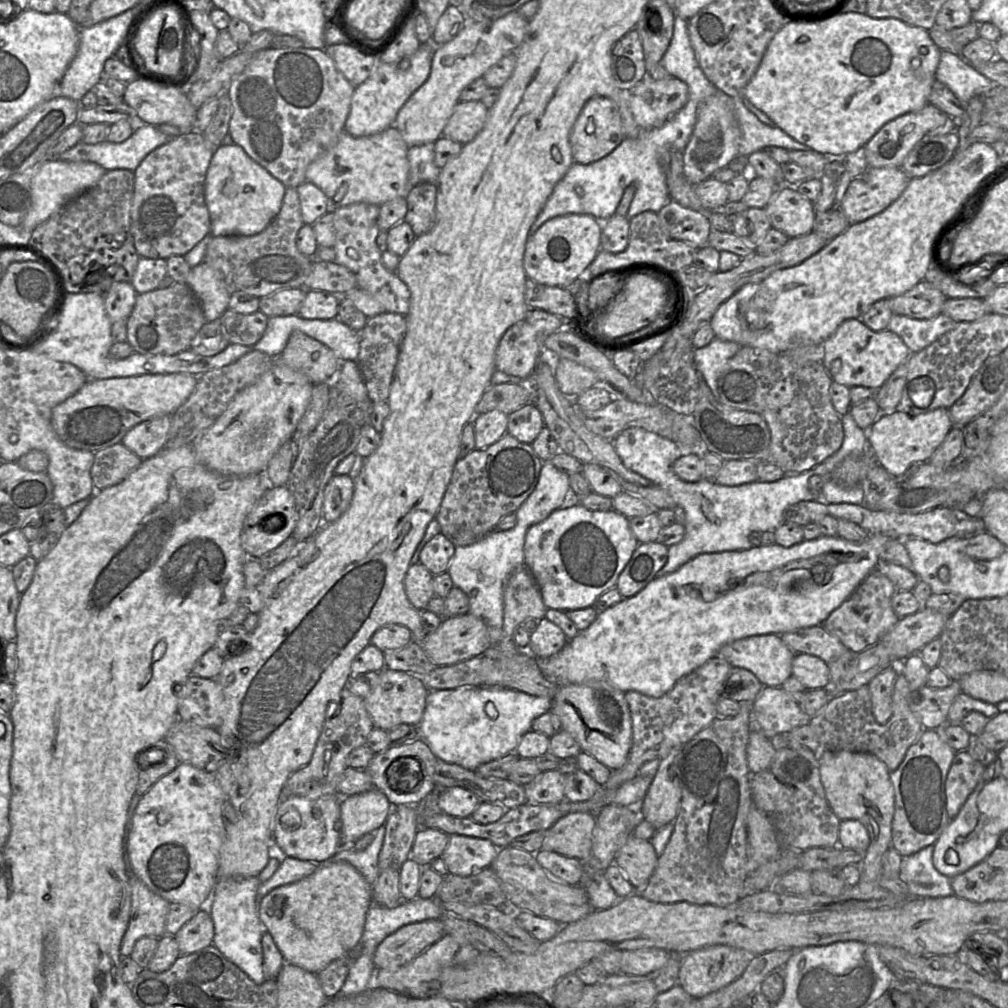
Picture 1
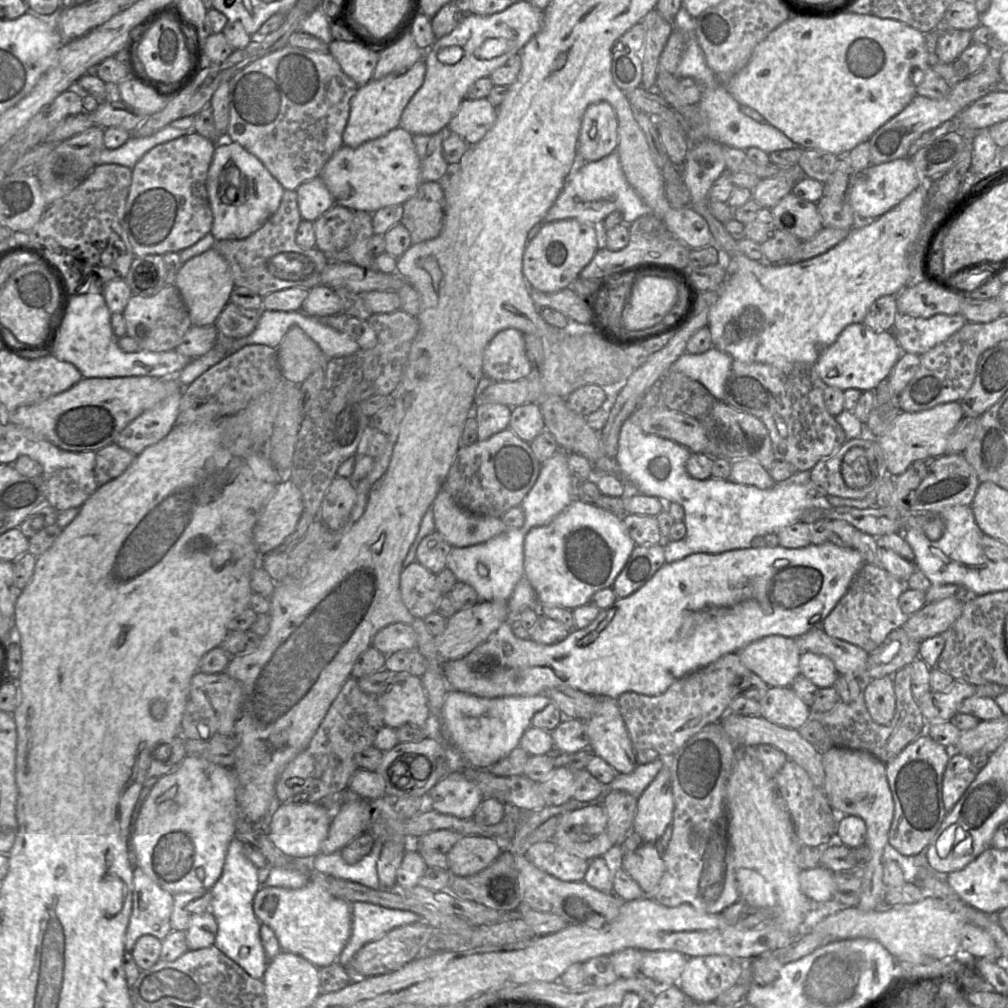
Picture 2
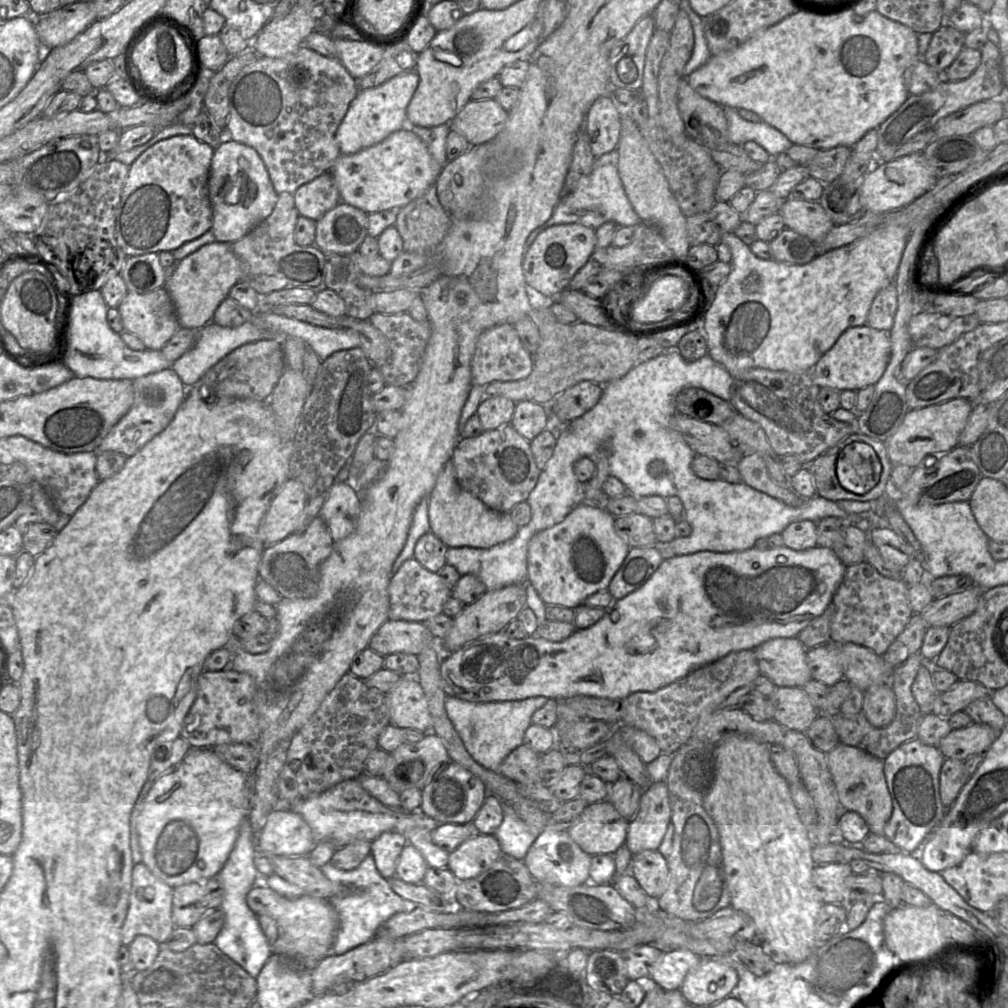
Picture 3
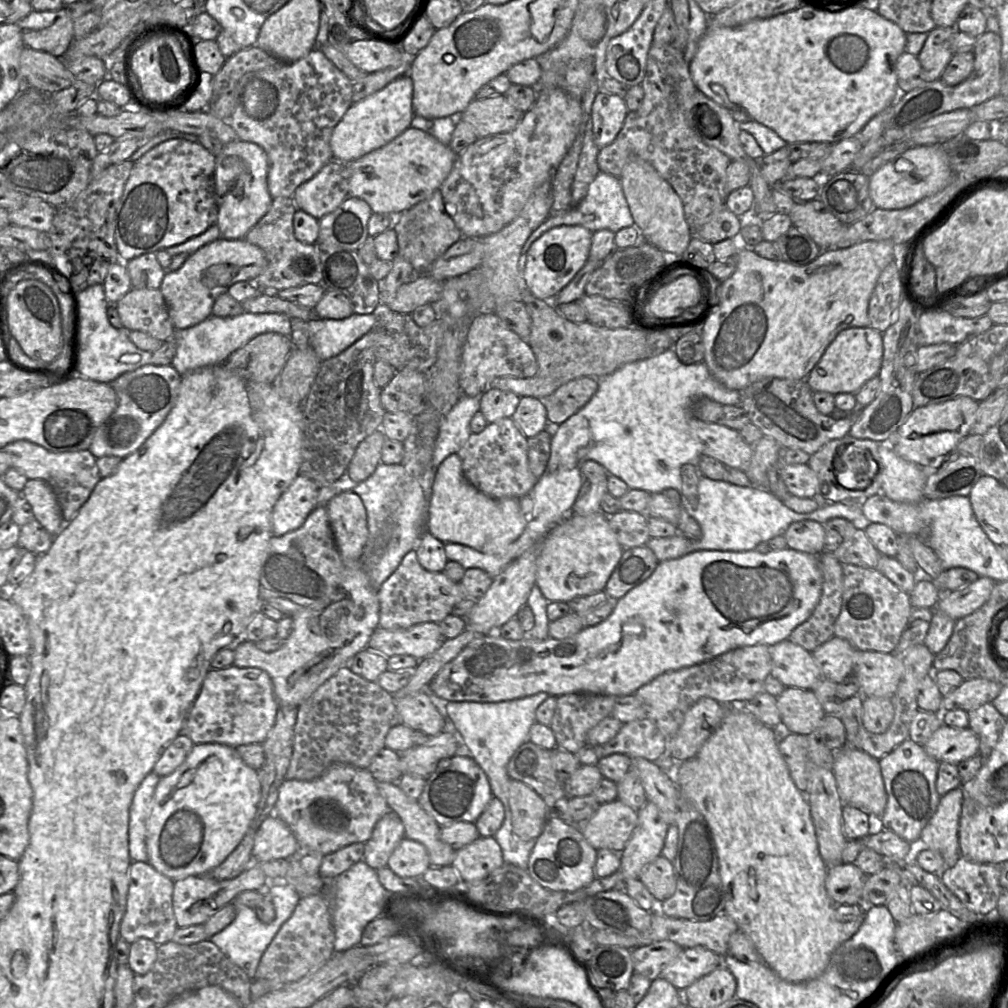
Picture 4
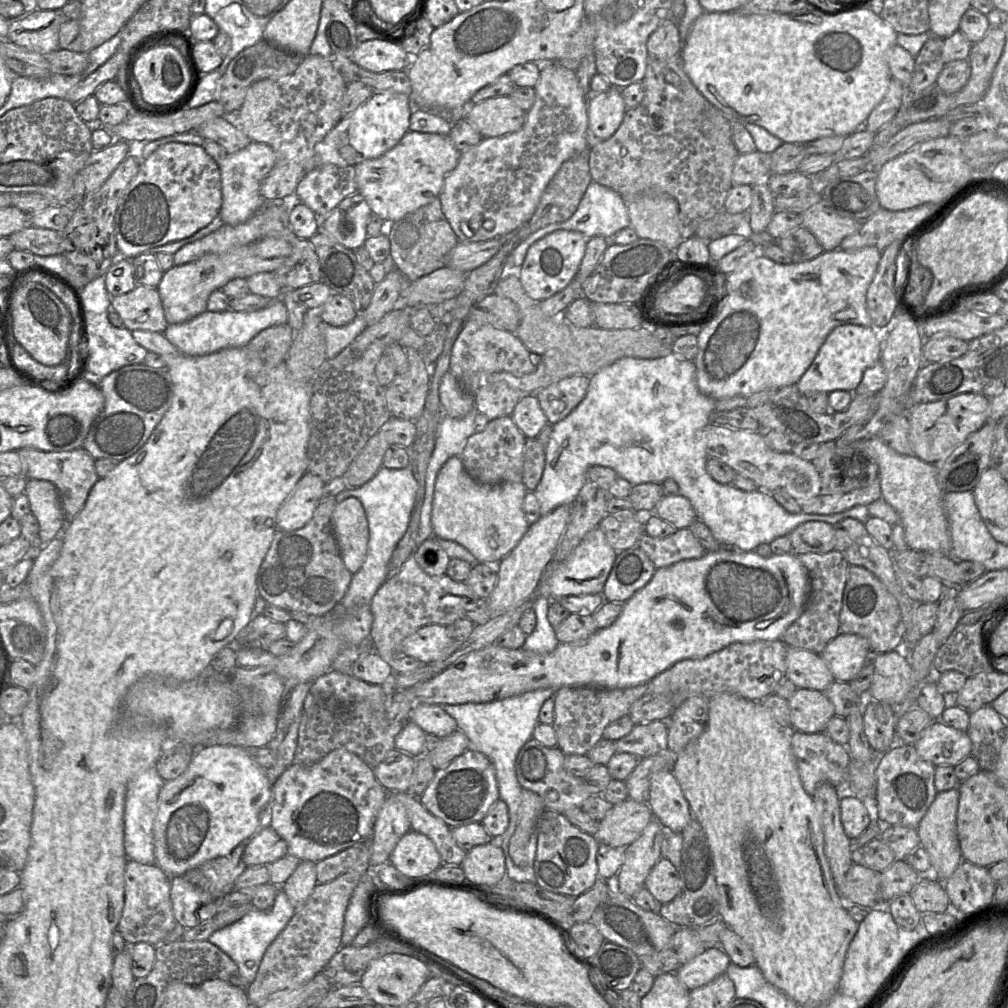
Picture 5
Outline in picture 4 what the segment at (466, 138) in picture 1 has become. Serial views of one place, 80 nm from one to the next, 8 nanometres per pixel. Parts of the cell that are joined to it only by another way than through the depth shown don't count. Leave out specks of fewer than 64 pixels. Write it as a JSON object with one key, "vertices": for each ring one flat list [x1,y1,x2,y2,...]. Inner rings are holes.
{"vertices":[[505,95,473,99,455,119,471,124,479,137,487,137,513,130,525,112,511,104]]}

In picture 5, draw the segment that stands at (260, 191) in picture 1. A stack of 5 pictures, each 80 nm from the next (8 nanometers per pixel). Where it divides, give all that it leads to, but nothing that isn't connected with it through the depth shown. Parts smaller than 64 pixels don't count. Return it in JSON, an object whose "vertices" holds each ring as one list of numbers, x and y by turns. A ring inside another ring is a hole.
{"vertices":[[252,141,244,149,227,154,218,164,222,184,222,206,219,215,224,224,244,223,262,208,266,201,260,194,260,185,264,177,274,168,275,163,276,155,269,145]]}

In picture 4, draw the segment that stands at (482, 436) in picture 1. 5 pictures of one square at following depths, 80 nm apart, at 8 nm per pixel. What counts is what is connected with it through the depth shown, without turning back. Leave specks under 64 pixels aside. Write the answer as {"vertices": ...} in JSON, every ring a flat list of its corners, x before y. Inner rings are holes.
{"vertices":[[487,388,479,396,479,411,488,423,493,423,503,418,511,418,516,411,520,398,510,391]]}

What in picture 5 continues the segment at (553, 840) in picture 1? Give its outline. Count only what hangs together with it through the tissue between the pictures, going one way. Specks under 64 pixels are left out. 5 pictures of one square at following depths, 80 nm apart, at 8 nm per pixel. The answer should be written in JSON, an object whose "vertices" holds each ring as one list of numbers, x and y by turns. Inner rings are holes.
{"vertices":[[627,799,613,805,593,836,599,844,624,849,642,834,653,817,647,803]]}

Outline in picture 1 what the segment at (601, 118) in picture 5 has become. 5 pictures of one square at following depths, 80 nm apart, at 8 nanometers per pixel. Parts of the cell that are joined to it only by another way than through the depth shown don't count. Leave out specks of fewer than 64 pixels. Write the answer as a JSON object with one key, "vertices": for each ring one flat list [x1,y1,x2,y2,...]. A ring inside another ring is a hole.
{"vertices":[[595,96,584,105,570,132,575,163,591,164,612,153,625,139,618,105,608,97]]}

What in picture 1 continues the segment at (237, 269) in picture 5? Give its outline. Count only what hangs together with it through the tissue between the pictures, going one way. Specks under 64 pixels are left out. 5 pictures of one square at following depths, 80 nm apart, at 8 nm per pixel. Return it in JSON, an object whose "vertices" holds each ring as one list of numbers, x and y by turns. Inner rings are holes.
{"vertices":[[208,263,192,267,185,283,198,298,207,322,218,320,228,309,231,293,224,276]]}

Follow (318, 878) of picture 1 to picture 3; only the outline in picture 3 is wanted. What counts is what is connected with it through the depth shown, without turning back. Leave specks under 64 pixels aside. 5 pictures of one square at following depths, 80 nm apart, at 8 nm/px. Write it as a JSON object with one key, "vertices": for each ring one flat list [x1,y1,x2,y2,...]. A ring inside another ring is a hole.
{"vertices":[[254,886,248,892,246,901,257,916,268,915,276,921,278,936,288,936,292,939,297,953,307,962,306,969,313,969,319,961,330,954,339,921,334,908,327,899,307,894,289,899,268,887]]}

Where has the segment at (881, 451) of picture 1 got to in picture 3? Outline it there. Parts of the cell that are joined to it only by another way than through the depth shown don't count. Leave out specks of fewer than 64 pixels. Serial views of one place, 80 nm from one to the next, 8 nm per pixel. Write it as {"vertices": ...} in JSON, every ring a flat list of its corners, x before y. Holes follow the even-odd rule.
{"vertices":[[955,398,924,408,910,409,894,435,884,443,888,458,893,466,905,465,910,468,920,466,926,457,938,458,956,446,964,430,973,405,970,400]]}

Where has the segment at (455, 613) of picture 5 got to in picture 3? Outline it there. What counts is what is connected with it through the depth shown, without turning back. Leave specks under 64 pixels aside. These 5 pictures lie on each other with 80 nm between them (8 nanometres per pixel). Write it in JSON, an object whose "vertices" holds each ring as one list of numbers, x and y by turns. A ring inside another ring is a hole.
{"vertices":[[413,557,391,577,388,594,389,620,422,623,442,613,444,603,452,596,452,589,446,586,438,573,427,570]]}

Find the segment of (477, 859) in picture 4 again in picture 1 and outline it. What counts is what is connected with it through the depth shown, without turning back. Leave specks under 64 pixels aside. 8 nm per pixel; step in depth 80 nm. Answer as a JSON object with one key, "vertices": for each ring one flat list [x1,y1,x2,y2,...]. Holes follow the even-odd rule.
{"vertices":[[450,835,441,857,449,873,467,877,490,867,499,848,488,839]]}

